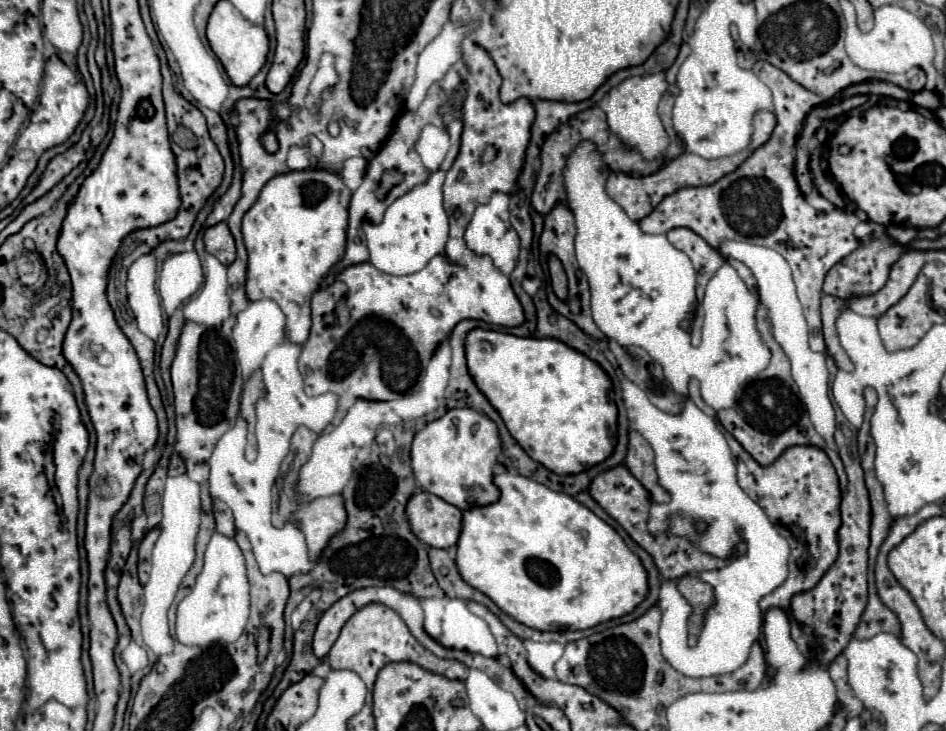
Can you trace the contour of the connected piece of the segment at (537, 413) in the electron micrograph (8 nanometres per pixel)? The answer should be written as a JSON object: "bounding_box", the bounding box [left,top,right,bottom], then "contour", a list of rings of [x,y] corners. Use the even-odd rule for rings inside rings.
{"bounding_box":[464,328,618,474],"contour":[[[482,328],[470,330],[464,346],[474,384],[496,408],[512,438],[532,460],[558,474],[578,474],[612,454],[616,446],[618,410],[610,398],[612,382],[596,362],[554,338],[520,338]]]}

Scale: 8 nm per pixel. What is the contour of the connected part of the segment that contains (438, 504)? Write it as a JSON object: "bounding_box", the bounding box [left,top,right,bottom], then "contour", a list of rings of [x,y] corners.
{"bounding_box":[406,492,462,548],"contour":[[[416,492],[406,504],[406,516],[418,540],[432,548],[454,546],[460,534],[462,510],[430,492]]]}

